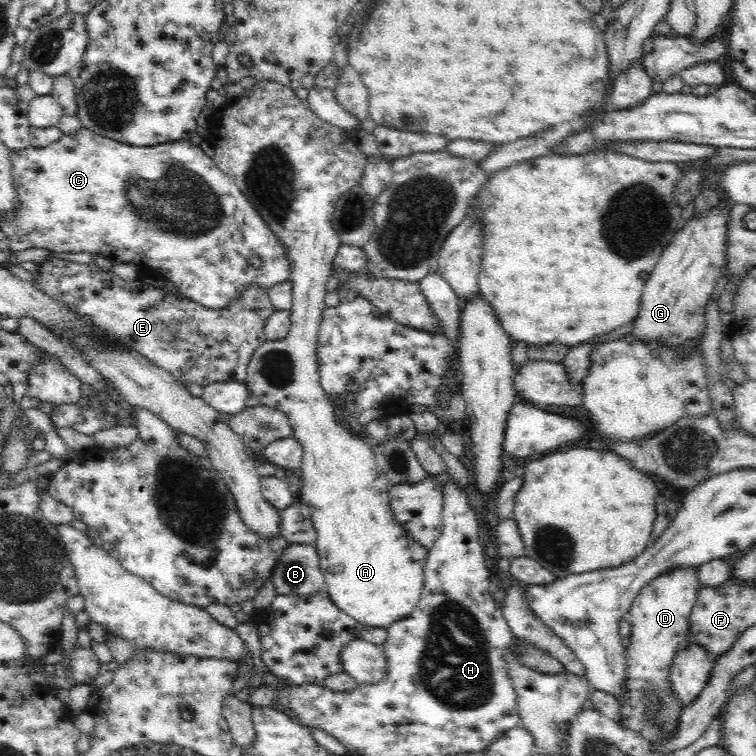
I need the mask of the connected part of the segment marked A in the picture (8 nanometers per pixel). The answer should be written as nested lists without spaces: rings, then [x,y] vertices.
[[[269,80],[258,81],[255,86],[246,90],[245,93],[236,99],[233,104],[230,104],[229,107],[223,106],[217,110],[210,121],[206,139],[207,144],[215,151],[213,159],[216,166],[224,172],[246,196],[248,196],[247,199],[250,200],[252,206],[260,212],[260,216],[264,219],[268,228],[280,239],[281,244],[283,244],[287,250],[287,255],[293,262],[291,268],[292,272],[289,278],[293,286],[292,306],[289,310],[291,312],[292,321],[290,332],[283,340],[267,340],[264,346],[260,346],[260,348],[256,350],[254,356],[252,356],[252,362],[250,362],[248,366],[248,378],[244,384],[249,388],[250,394],[258,397],[261,405],[281,411],[283,414],[290,417],[293,436],[302,445],[303,455],[300,467],[300,472],[302,472],[302,487],[300,489],[300,498],[302,498],[302,503],[308,505],[309,511],[311,512],[311,521],[316,533],[314,548],[316,549],[320,568],[325,578],[325,590],[330,600],[347,616],[356,620],[360,628],[372,627],[387,629],[394,624],[394,622],[407,618],[411,614],[410,612],[412,612],[419,603],[425,585],[423,568],[426,562],[428,549],[414,540],[393,516],[389,497],[390,487],[387,484],[385,475],[380,471],[380,468],[378,468],[372,456],[373,446],[364,443],[364,441],[358,439],[358,437],[352,435],[352,433],[346,431],[346,429],[340,427],[340,425],[336,423],[333,407],[329,404],[329,398],[327,398],[324,389],[320,387],[316,359],[318,326],[320,326],[320,314],[322,314],[322,310],[324,310],[325,296],[327,293],[324,286],[326,286],[326,282],[328,278],[330,278],[330,264],[332,264],[338,249],[342,245],[340,237],[333,227],[335,202],[345,192],[361,184],[364,169],[367,165],[367,156],[356,147],[357,143],[354,139],[354,133],[340,129],[338,126],[334,126],[328,122],[321,121],[318,116],[312,112],[312,109],[310,109],[308,101],[296,97],[293,89]]]

